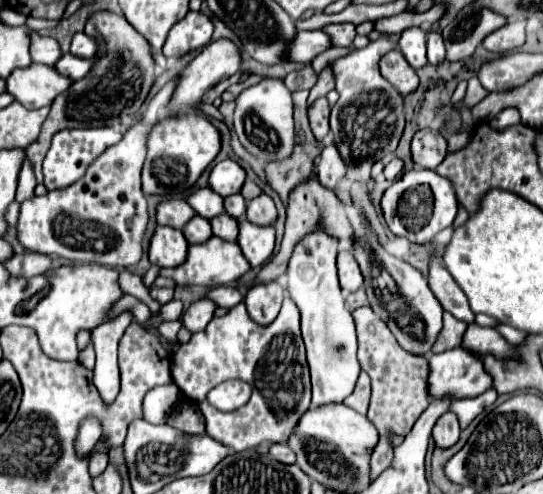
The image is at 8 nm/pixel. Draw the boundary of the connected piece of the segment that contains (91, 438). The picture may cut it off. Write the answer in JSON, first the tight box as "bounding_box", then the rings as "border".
{"bounding_box":[74,417,102,457],"border":[[[88,417],[88,419],[82,419],[80,421],[80,427],[78,427],[78,435],[76,435],[76,441],[74,441],[74,449],[76,449],[76,455],[78,457],[86,457],[94,445],[98,443],[98,439],[102,437],[102,427],[98,423],[96,417]]]}

